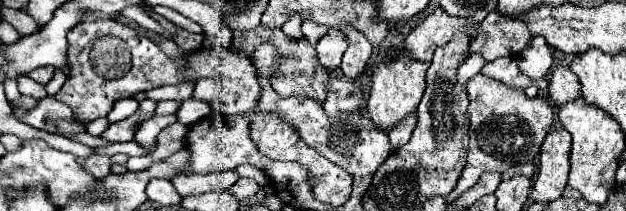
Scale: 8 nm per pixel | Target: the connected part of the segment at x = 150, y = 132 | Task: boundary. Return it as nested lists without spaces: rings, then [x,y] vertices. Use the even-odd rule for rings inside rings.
[[[154,115],[152,119],[148,119],[148,121],[144,121],[140,125],[140,129],[136,131],[136,139],[134,141],[138,141],[144,147],[150,147],[156,141],[156,135],[164,127],[168,127],[172,123],[176,123],[176,115]]]

